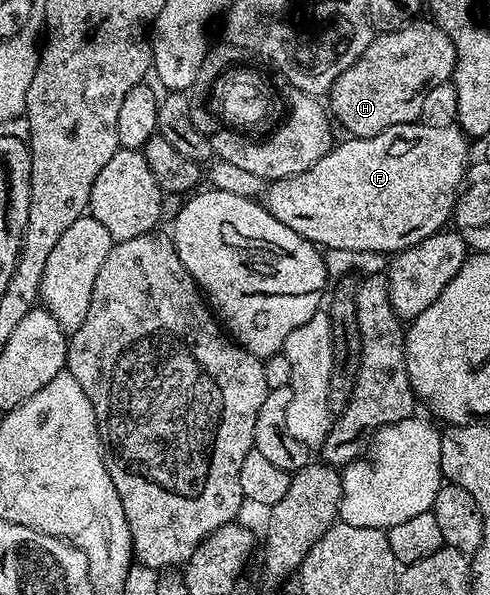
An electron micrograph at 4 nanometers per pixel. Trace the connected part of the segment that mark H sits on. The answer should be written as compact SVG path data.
M419 18L417 21L412 21L407 27L401 27L399 31L384 31L375 34L374 40L368 45L368 49L364 49L364 53L359 57L354 64L348 69L344 69L344 73L340 73L340 77L336 77L336 81L331 85L328 92L328 111L331 116L336 120L337 126L343 127L346 130L345 134L347 136L353 137L355 139L371 139L376 137L380 133L384 133L388 129L392 129L396 125L404 125L405 123L416 123L421 120L421 105L424 102L424 97L427 96L428 91L435 89L441 83L451 82L452 76L454 74L454 62L457 61L456 49L454 48L454 42L446 36L444 29L440 29L437 23L431 21L429 18L422 19Z

